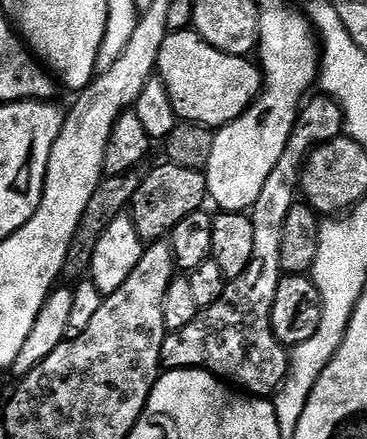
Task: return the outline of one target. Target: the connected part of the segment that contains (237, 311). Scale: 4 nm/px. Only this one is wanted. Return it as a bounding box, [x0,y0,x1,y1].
[161,93,345,396]

